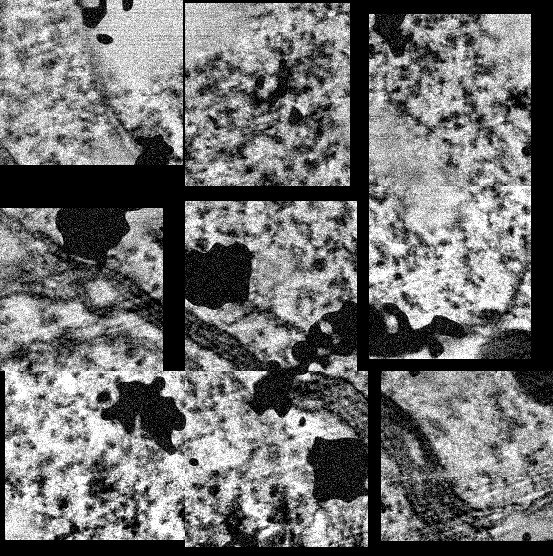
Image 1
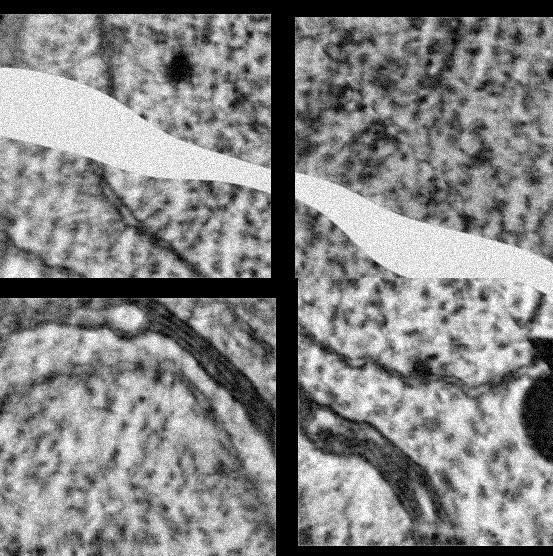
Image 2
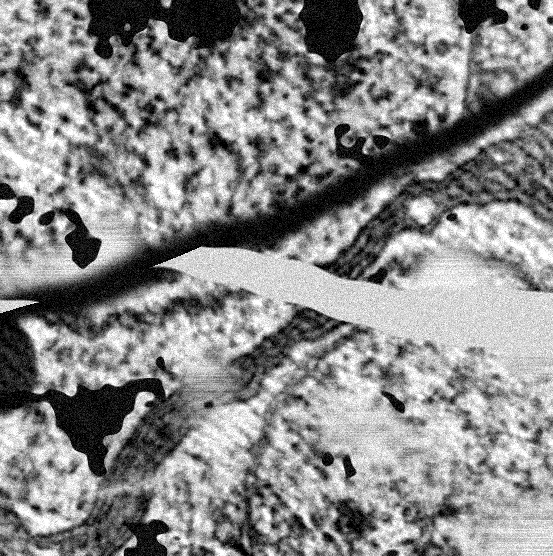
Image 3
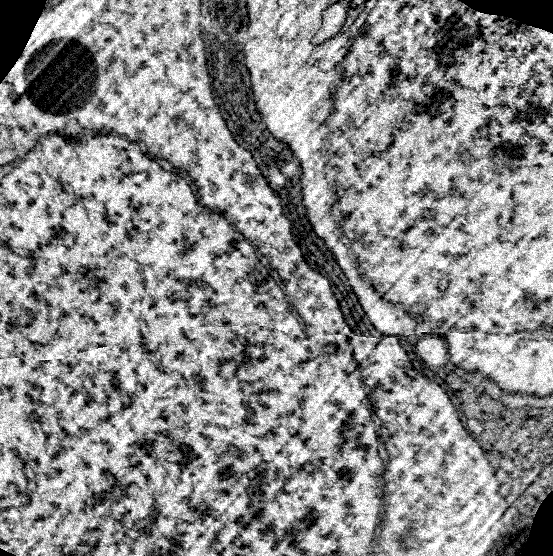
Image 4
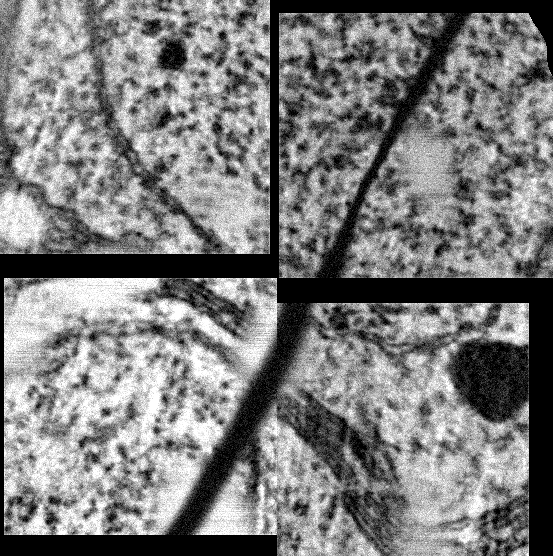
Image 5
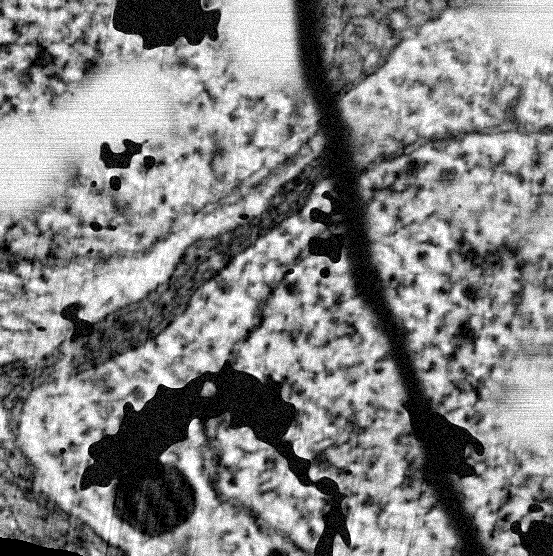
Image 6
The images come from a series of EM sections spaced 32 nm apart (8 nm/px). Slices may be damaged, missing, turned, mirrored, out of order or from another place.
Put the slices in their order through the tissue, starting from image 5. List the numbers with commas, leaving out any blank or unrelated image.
5, 2, 1, 4, 6, 3

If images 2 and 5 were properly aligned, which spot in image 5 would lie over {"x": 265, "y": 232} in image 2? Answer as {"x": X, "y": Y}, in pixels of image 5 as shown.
{"x": 283, "y": 198}

